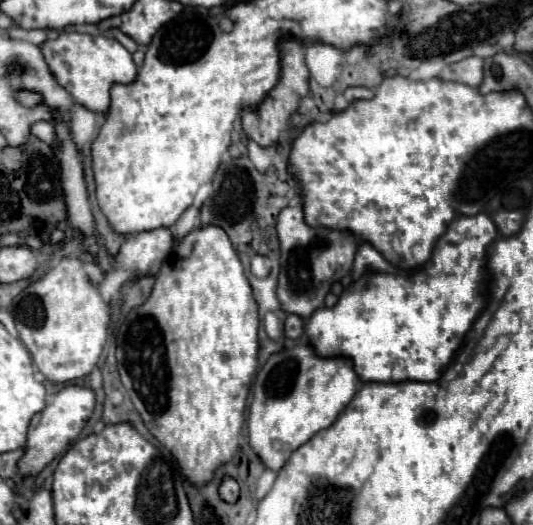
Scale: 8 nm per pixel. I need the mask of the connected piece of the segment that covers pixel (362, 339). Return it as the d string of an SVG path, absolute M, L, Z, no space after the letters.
M459 216L437 240L431 258L415 270L393 268L371 244L361 244L355 254L351 286L333 308L315 310L305 322L307 344L319 358L351 358L361 382L435 382L485 306L485 252L495 238L497 228L489 216Z

